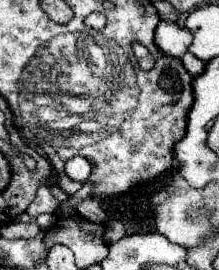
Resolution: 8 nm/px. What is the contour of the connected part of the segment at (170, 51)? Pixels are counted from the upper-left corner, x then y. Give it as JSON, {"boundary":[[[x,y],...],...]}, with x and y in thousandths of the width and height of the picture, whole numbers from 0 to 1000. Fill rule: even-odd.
{"boundary":[[[731,78],[712,100],[712,122],[703,122],[703,152],[712,152],[712,174],[731,189],[749,189],[758,211],[822,219],[877,159],[877,122],[804,85]]]}

